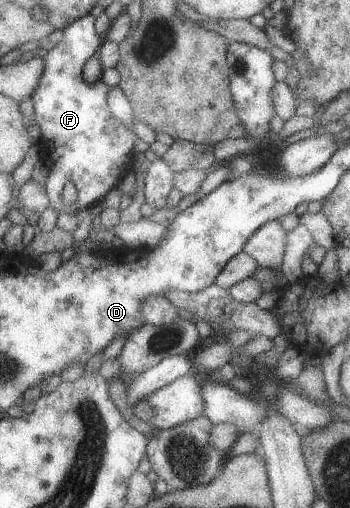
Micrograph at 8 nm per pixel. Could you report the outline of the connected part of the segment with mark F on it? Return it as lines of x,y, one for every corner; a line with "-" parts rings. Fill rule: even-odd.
86,16
64,31
63,40
55,45
45,57
46,71
40,87
34,94
37,132
56,146
55,167
48,182
48,195
52,207
61,214
75,214
95,206
106,196
120,188
125,175
134,169
137,162
135,145
138,133
112,119
109,85
102,81
95,84
84,77
85,67
105,43
98,31
98,17
-
67,183
73,183
78,191
78,200
73,205
65,203
63,191

